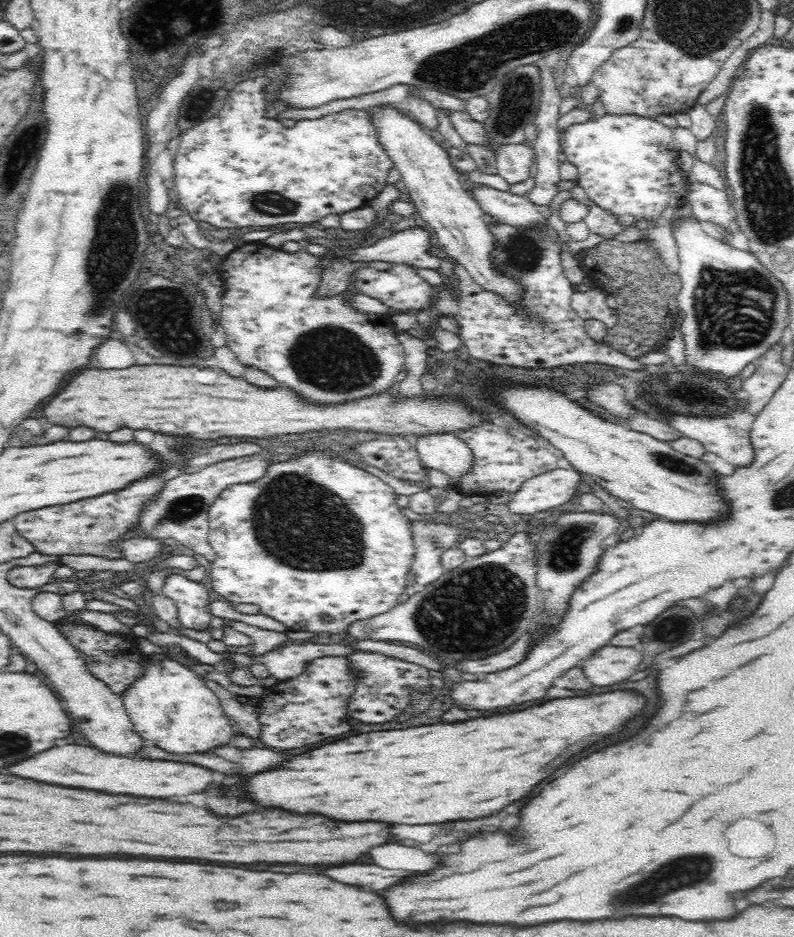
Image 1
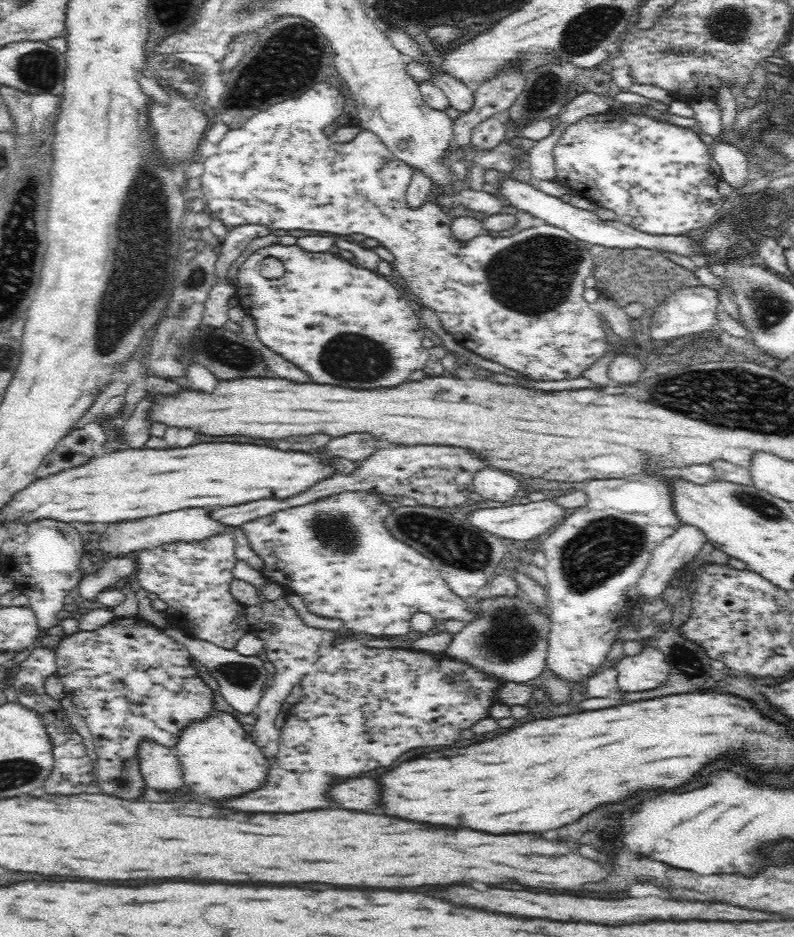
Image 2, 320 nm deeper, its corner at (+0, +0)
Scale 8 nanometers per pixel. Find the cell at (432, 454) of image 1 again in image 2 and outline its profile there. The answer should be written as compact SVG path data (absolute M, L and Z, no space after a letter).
M495 467L480 468L478 472L472 473L471 479L474 492L482 494L488 500L506 500L508 498L509 504L512 504L512 500L517 496L519 490L523 490L519 480Z

